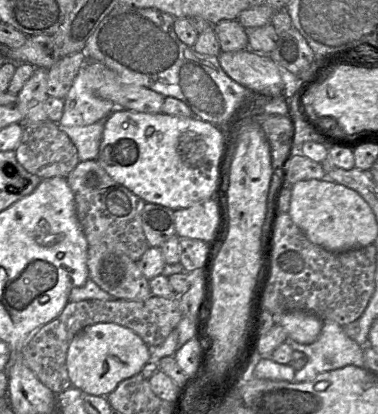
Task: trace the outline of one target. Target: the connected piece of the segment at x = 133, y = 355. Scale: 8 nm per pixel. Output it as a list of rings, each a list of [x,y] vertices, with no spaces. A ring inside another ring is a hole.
[[[97,323],[84,327],[74,336],[66,365],[73,387],[89,395],[106,397],[121,381],[140,374],[150,360],[149,346],[135,332],[114,323]]]

